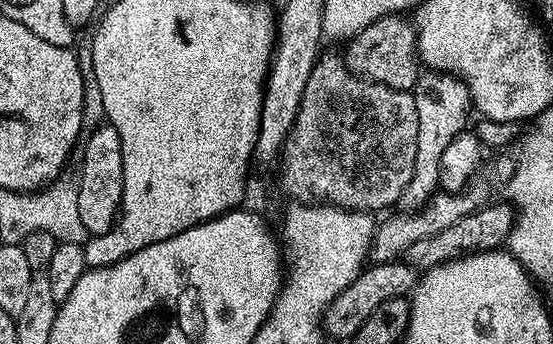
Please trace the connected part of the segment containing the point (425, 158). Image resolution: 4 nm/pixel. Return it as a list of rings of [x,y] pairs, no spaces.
[[[426,71],[412,90],[416,103],[416,167],[412,167],[412,179],[408,179],[408,187],[404,187],[401,208],[406,211],[420,209],[436,193],[439,192],[440,159],[448,148],[448,143],[456,139],[456,135],[467,132],[466,120],[472,114],[470,92],[459,77],[451,73]]]

